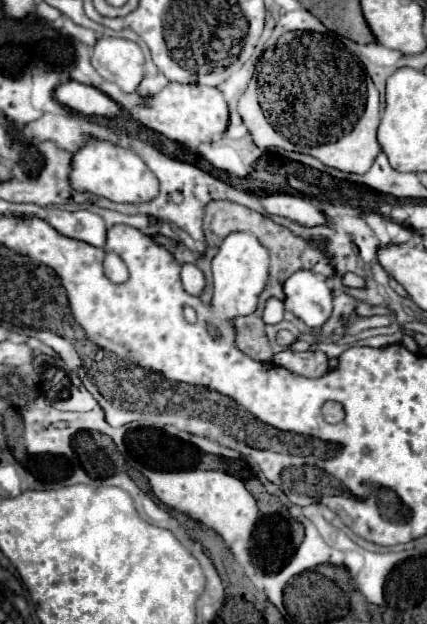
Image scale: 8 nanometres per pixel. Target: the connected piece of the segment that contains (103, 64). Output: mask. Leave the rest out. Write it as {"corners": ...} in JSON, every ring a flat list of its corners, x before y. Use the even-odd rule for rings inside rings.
{"corners":[[121,37,97,39,93,47,93,67,125,93,133,93,145,75,141,47]]}

